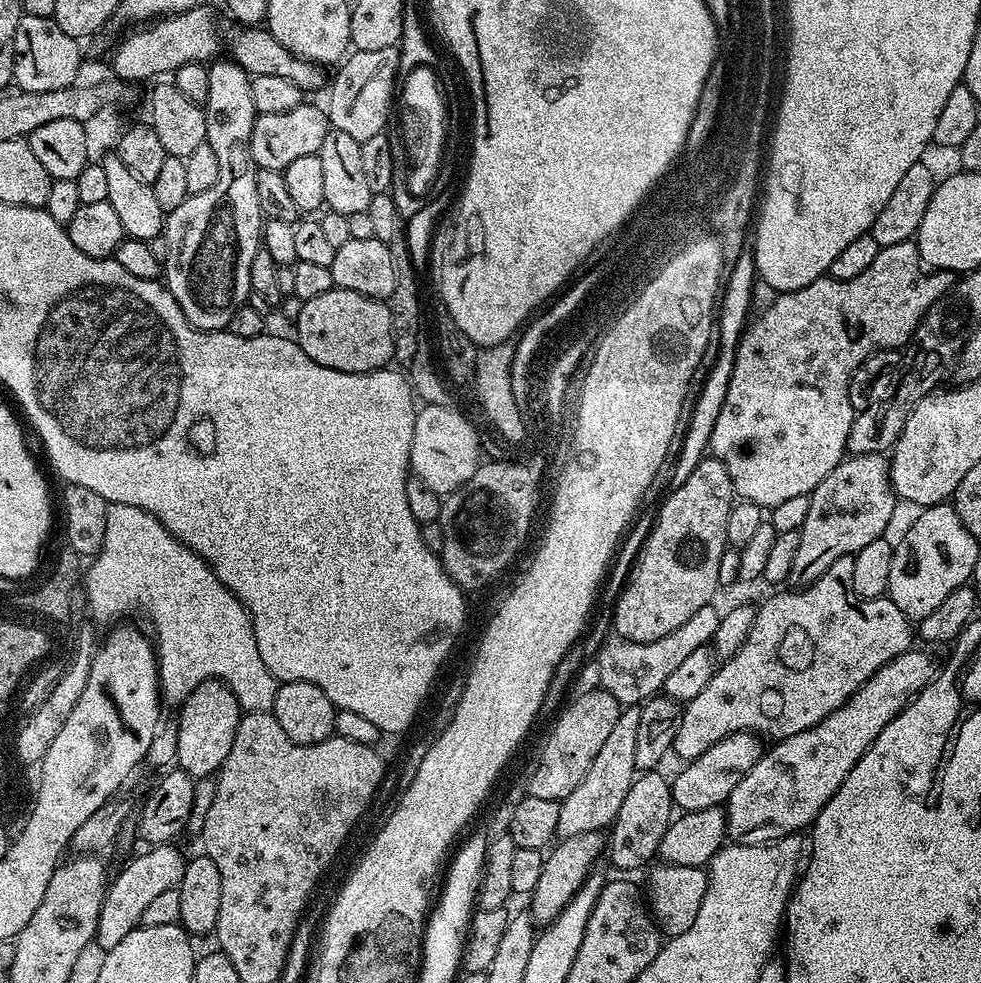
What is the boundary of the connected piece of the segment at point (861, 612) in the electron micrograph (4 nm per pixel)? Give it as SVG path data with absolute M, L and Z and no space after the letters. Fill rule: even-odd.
M850 556L838 558L808 588L780 591L784 592L757 607L750 638L742 642L742 650L717 667L698 698L683 705L678 734L672 743L672 752L680 755L681 761L698 758L714 742L735 732L755 732L761 738L772 736L773 741L802 734L834 714L886 662L913 647L913 625L892 600L863 600L854 594L854 562Z

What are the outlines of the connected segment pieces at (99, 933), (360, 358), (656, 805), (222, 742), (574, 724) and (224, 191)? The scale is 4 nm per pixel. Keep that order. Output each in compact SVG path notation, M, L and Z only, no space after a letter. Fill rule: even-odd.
M169 842L149 847L144 850L148 852L134 857L117 876L111 877L98 914L95 947L98 946L100 950L107 950L118 946L118 942L122 942L122 938L126 938L126 934L130 934L135 928L141 927L140 919L146 910L146 906L150 906L150 902L154 902L154 898L158 898L158 894L163 894L164 891L171 888L180 887L186 856L183 856L175 848L176 846L175 843Z
M333 286L318 298L303 301L294 323L294 339L314 362L343 372L374 372L393 359L392 315L387 303Z
M653 770L637 775L610 826L608 855L618 869L626 871L623 873L628 874L628 871L636 870L657 857L661 840L671 824L674 814L671 783L661 774L661 771Z
M201 680L184 703L179 705L178 712L180 717L174 720L177 726L175 763L194 778L219 772L226 754L230 754L230 746L234 746L234 734L242 715L238 698L234 698L234 694L221 680Z
M597 687L590 693L577 695L566 705L552 728L552 733L544 740L544 749L540 752L540 761L528 780L527 795L534 798L550 798L563 800L586 778L586 770L594 766L594 758L598 758L598 750L606 746L606 738L614 730L614 722L618 722L622 706L614 698L614 694Z
M231 58L217 59L208 68L208 73L210 94L206 94L202 107L208 135L206 142L210 150L218 154L218 182L214 182L210 190L202 190L202 194L189 196L182 206L167 213L162 235L167 241L169 257L162 265L162 272L166 277L168 293L176 299L191 324L205 332L214 332L227 329L234 310L248 303L248 294L252 291L250 262L254 262L254 254L262 246L262 213L255 185L257 167L250 150L250 138L254 134L254 122L258 115L254 98L250 98L252 77Z

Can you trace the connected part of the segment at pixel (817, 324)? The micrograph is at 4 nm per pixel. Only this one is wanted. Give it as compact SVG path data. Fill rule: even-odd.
M903 240L894 246L881 248L878 258L874 258L870 270L862 270L862 274L858 274L858 278L834 280L831 276L825 274L819 280L810 282L810 286L802 286L793 292L779 293L774 306L770 306L770 310L759 313L755 317L757 320L753 319L743 331L736 348L733 373L730 374L729 385L726 389L725 404L718 413L718 420L714 424L713 433L710 434L708 442L711 455L722 461L726 466L726 474L730 474L733 493L740 500L754 502L761 510L770 510L782 502L787 502L790 498L811 494L818 484L840 464L840 461L845 458L848 452L848 435L854 415L848 397L848 387L854 370L858 370L862 361L867 356L873 356L875 352L903 349L911 340L912 335L916 333L916 327L919 326L920 319L924 317L926 310L930 306L934 306L934 302L938 302L938 298L946 295L953 283L953 273L929 270L924 261L921 260L920 252L915 243L912 240Z

